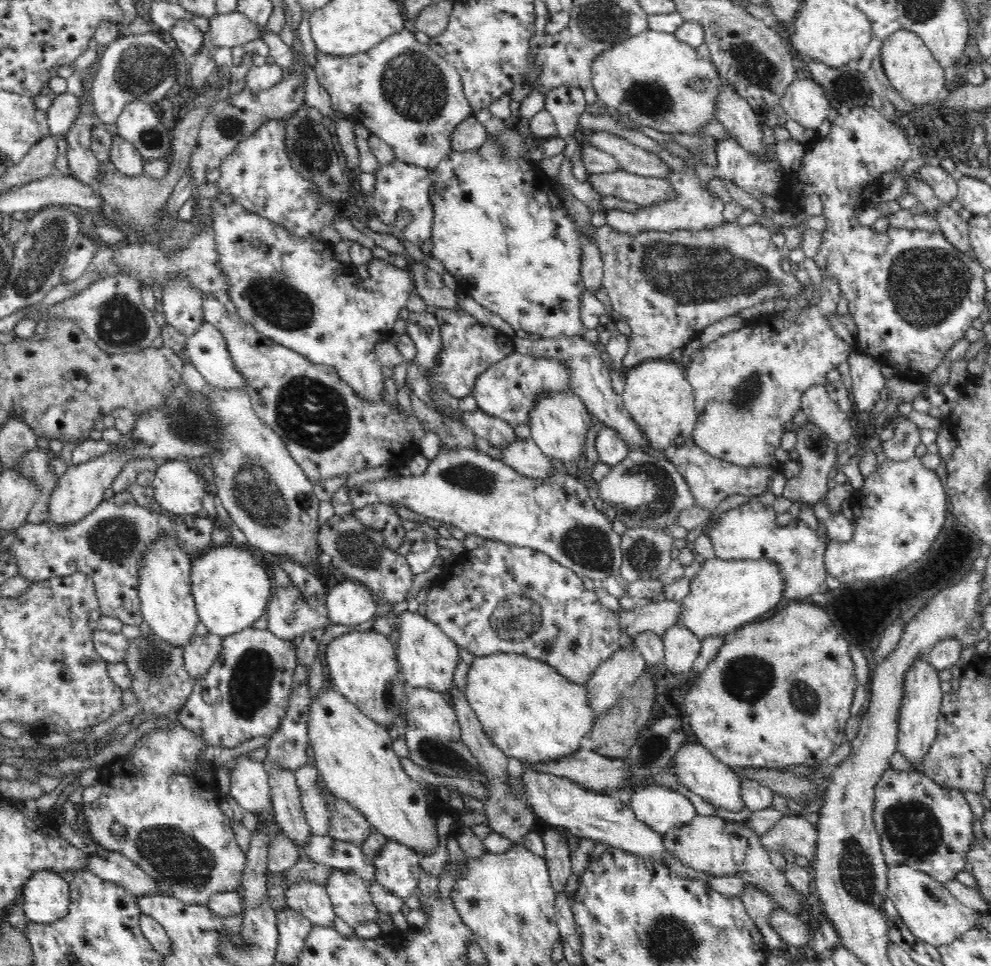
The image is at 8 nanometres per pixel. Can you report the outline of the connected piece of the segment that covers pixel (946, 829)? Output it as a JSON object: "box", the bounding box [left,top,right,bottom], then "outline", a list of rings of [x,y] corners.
{"box":[872,765,974,886],"outline":[[[889,765],[880,774],[872,792],[872,822],[880,837],[880,850],[884,855],[887,870],[906,866],[930,876],[938,884],[946,886],[950,880],[967,867],[967,856],[971,852],[974,836],[974,814],[964,798],[964,791],[948,788],[927,777],[922,770],[912,768],[910,772],[896,770]]]}

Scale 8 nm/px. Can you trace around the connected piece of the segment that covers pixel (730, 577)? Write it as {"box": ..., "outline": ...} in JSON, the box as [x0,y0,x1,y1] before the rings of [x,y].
{"box":[681,556,788,639],"outline":[[[758,556],[742,560],[706,559],[699,573],[690,580],[691,592],[683,599],[681,623],[698,639],[728,635],[774,610],[787,598],[788,581],[782,564],[775,557]]]}

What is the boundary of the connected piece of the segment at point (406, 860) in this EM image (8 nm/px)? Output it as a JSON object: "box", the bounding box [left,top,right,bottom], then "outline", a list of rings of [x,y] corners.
{"box":[373,840,421,899],"outline":[[[389,840],[386,846],[373,857],[376,866],[376,881],[398,899],[418,894],[421,866],[418,855],[404,845]]]}

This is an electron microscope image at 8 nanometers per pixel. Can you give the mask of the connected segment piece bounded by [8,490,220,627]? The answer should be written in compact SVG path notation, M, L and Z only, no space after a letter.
M127 490L116 493L111 499L100 501L96 508L80 516L80 520L69 521L68 524L59 524L56 520L47 520L40 524L26 522L16 530L14 540L8 549L14 556L18 577L32 582L46 580L52 576L66 576L76 571L84 573L95 584L96 597L99 601L98 610L102 615L114 617L126 626L140 627L145 621L139 600L140 582L147 556L155 551L160 543L171 542L174 547L180 547L180 551L184 552L190 560L194 560L214 547L212 534L214 534L214 528L219 525L218 521L210 516L208 518L193 516L178 524L164 514L158 514L140 506Z

